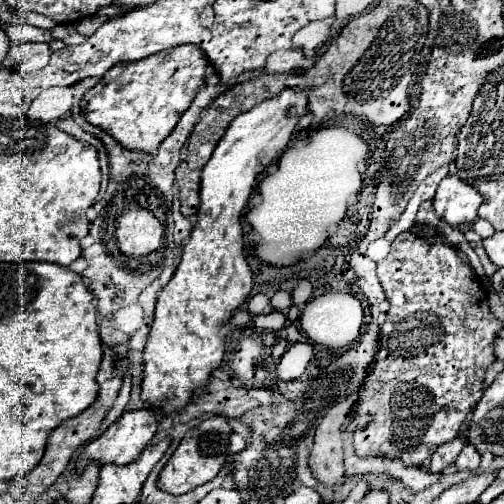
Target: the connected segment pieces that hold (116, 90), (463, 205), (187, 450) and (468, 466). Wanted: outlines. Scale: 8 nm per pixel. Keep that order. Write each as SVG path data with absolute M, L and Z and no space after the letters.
M196 44L176 46L136 64L116 64L84 94L84 120L102 128L128 150L156 154L202 86L206 64L208 60Z
M446 176L434 196L436 214L448 222L452 228L458 228L464 222L472 222L478 218L478 206L482 204L480 192L460 180L460 176Z
M214 416L214 418L208 418L204 420L198 428L190 430L180 446L176 448L176 452L172 454L172 458L168 460L168 464L164 466L164 470L160 472L160 478L158 478L158 488L168 492L168 494L186 494L206 482L210 482L226 464L228 460L228 440L230 440L230 426L228 422L222 418L222 416Z
M468 442L462 452L458 454L456 458L456 466L458 470L478 470L478 464L480 464L480 454L478 450Z

